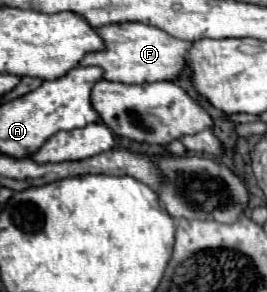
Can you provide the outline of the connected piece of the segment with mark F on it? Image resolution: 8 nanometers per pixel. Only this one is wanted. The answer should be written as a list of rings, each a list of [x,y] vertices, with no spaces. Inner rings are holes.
[[[127,22],[127,24],[103,26],[99,28],[99,34],[103,36],[103,40],[107,40],[107,48],[103,52],[87,54],[81,66],[103,68],[105,80],[113,80],[121,84],[177,80],[187,68],[187,56],[191,50],[191,42],[179,40],[161,28],[141,24],[141,22]]]

